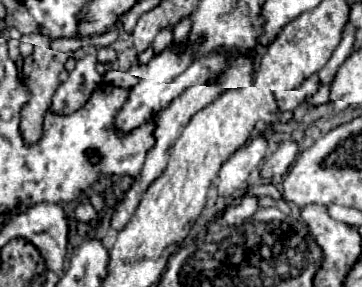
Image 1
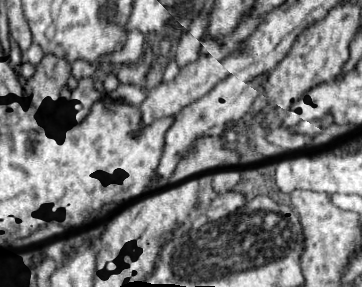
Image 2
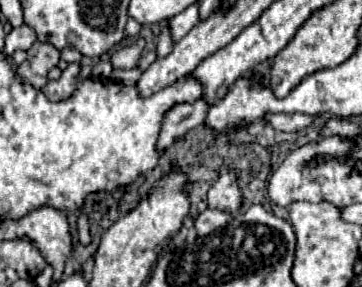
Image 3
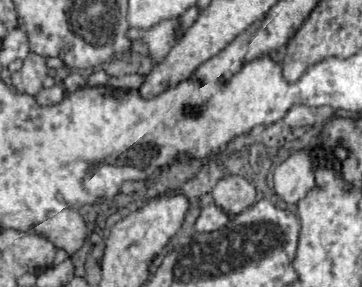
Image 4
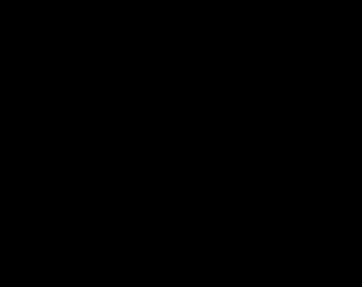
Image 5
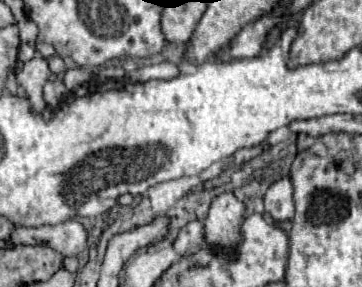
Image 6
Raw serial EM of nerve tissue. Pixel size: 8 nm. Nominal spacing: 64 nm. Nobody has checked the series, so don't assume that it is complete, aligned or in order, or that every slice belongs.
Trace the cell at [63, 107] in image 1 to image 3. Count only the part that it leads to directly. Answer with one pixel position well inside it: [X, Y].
[57, 91]

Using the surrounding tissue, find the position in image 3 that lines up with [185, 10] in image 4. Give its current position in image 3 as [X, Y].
[193, 2]

